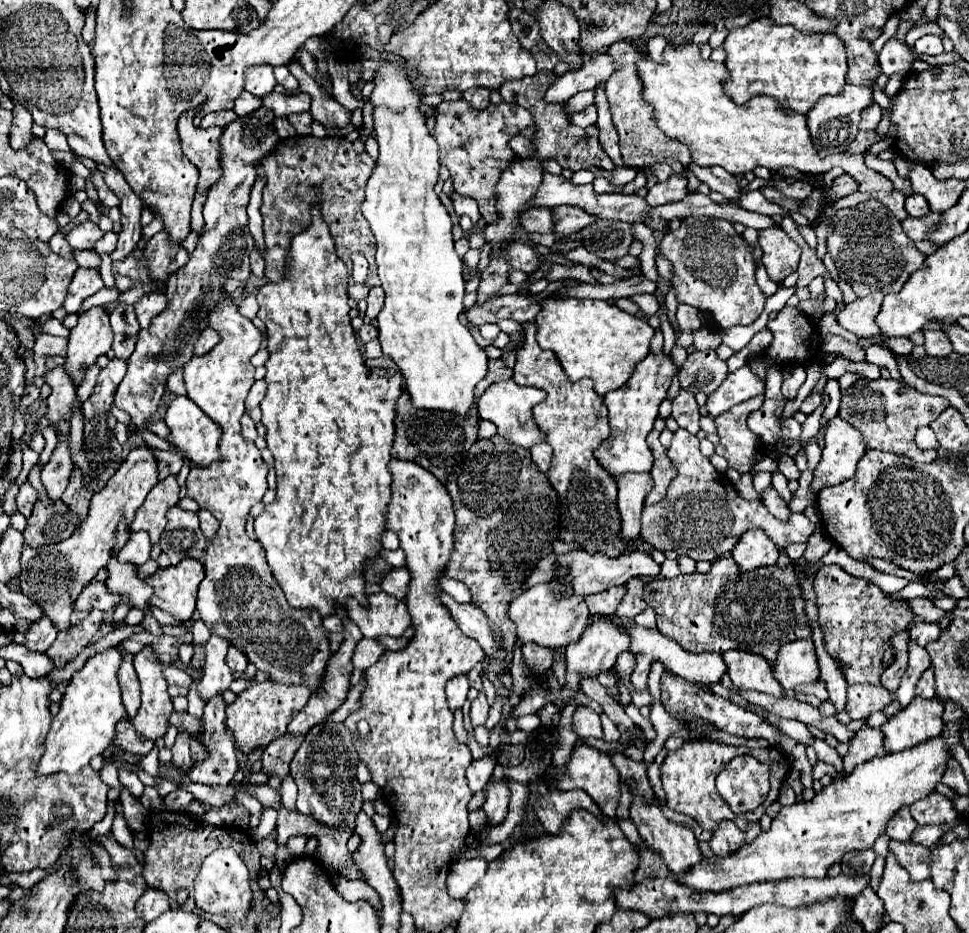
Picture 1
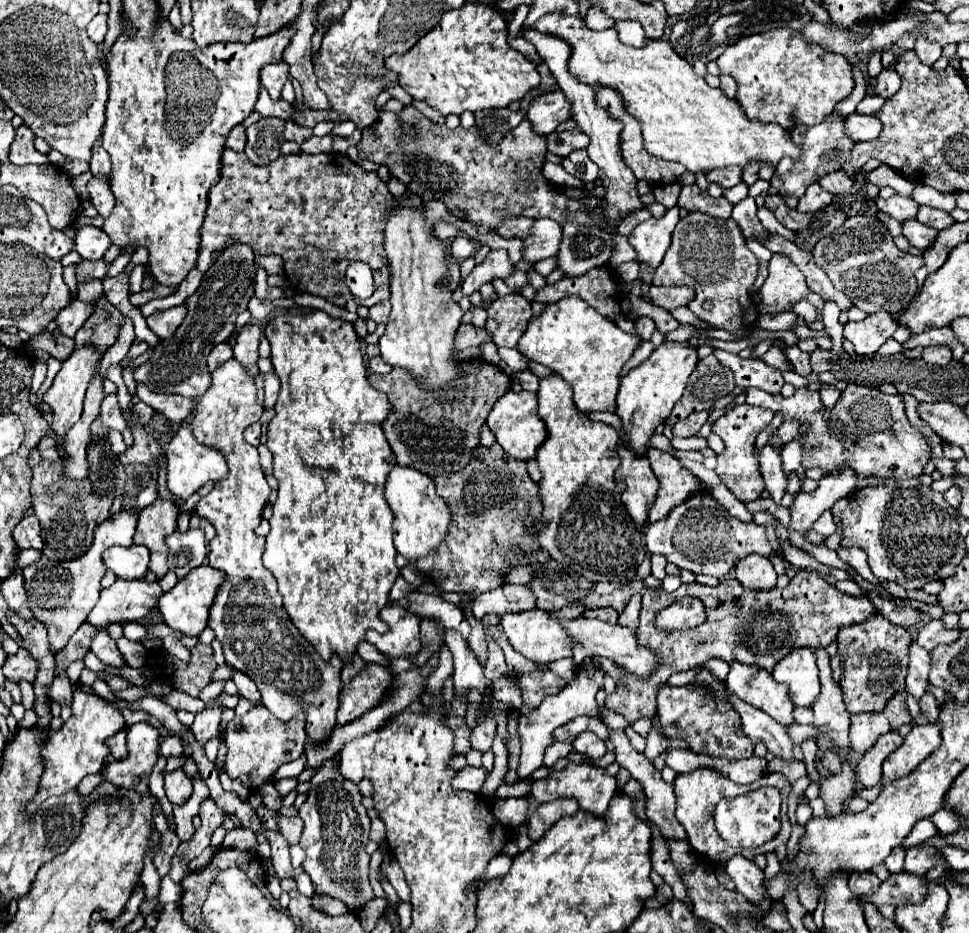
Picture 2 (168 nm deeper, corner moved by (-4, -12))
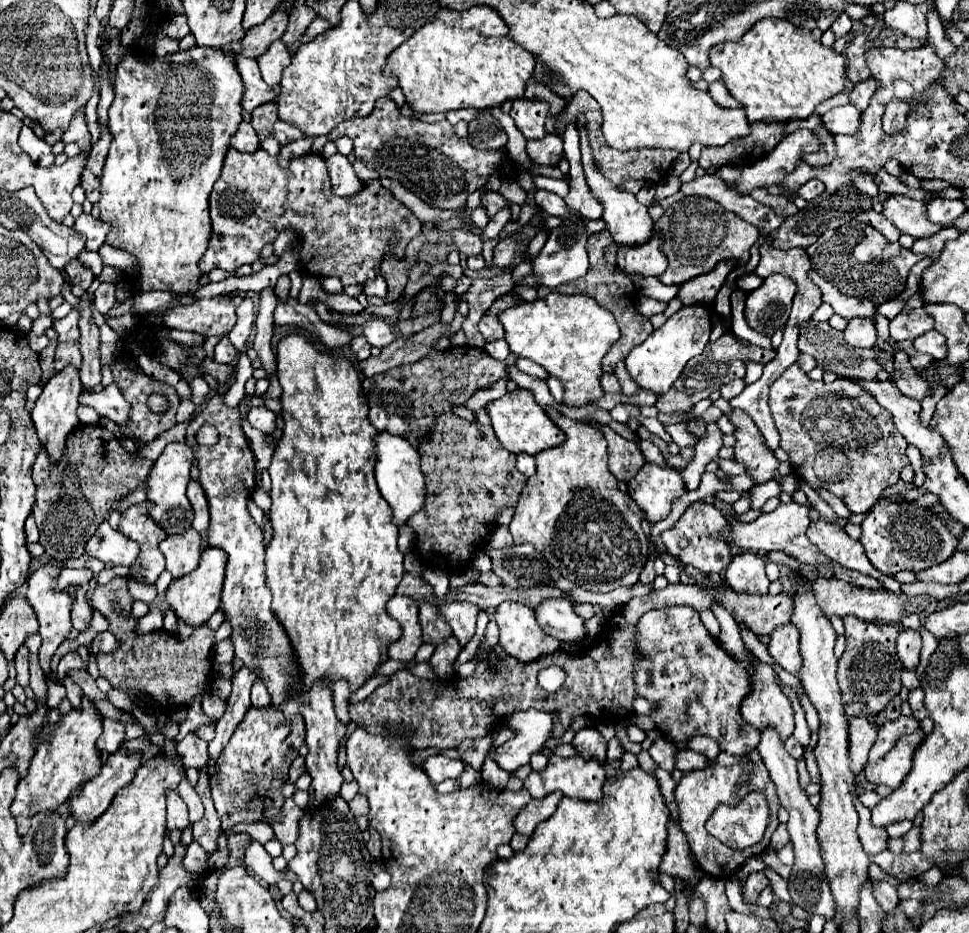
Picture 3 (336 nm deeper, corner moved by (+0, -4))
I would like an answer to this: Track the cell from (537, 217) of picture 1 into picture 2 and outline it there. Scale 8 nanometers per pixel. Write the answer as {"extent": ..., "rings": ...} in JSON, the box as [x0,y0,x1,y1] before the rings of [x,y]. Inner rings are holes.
{"extent":[495,217,533,239],"rings":[[[509,217],[503,221],[503,225],[495,227],[495,233],[505,237],[505,239],[511,239],[511,237],[519,237],[523,239],[525,235],[529,235],[529,229],[531,229],[533,221],[527,219],[527,217]]]}

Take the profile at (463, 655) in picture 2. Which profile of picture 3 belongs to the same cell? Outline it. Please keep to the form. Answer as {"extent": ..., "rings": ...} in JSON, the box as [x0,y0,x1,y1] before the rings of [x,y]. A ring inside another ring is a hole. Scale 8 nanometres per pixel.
{"extent":[439,601,479,647],"rings":[[[453,601],[453,603],[439,605],[439,611],[445,617],[445,621],[449,623],[449,627],[451,627],[453,635],[457,637],[459,645],[465,647],[475,633],[475,619],[477,619],[479,609],[471,607],[469,603]]]}

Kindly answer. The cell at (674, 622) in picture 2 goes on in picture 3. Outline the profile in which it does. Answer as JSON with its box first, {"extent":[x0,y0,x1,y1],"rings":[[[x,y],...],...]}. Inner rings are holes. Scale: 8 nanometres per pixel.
{"extent":[635,605,759,757],"rings":[[[667,605],[661,609],[651,609],[639,619],[637,629],[637,645],[639,649],[643,649],[645,657],[635,665],[635,685],[637,693],[655,705],[651,717],[655,719],[659,731],[681,747],[685,747],[685,741],[693,735],[707,735],[715,739],[721,751],[729,755],[741,757],[755,749],[759,743],[759,731],[753,729],[753,725],[747,723],[739,713],[741,699],[751,689],[747,663],[737,663],[733,661],[733,657],[721,651],[719,643],[703,627],[699,613],[689,605]]]}

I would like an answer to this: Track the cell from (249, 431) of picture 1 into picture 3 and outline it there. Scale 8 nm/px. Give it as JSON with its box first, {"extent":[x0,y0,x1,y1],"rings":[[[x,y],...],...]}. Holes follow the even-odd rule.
{"extent":[247,407,275,433],"rings":[[[251,407],[247,413],[247,421],[251,423],[251,427],[269,433],[275,429],[275,413],[269,411],[267,407]]]}

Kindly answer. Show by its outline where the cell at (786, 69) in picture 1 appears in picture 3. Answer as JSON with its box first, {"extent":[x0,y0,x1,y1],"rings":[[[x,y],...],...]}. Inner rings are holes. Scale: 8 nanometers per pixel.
{"extent":[711,19,845,121],"rings":[[[761,19],[739,41],[711,47],[711,65],[719,67],[729,93],[745,105],[747,121],[807,119],[815,107],[845,87],[845,57],[821,43],[819,29],[795,27],[785,19]]]}

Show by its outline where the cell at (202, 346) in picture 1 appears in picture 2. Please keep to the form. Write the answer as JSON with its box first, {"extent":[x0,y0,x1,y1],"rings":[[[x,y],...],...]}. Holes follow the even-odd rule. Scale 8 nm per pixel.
{"extent":[207,343,233,371],"rings":[[[221,343],[221,345],[217,345],[217,347],[213,349],[213,353],[209,355],[207,365],[209,365],[211,371],[215,371],[221,363],[229,361],[231,357],[233,357],[233,349],[231,349],[231,345],[229,345],[229,343]]]}

